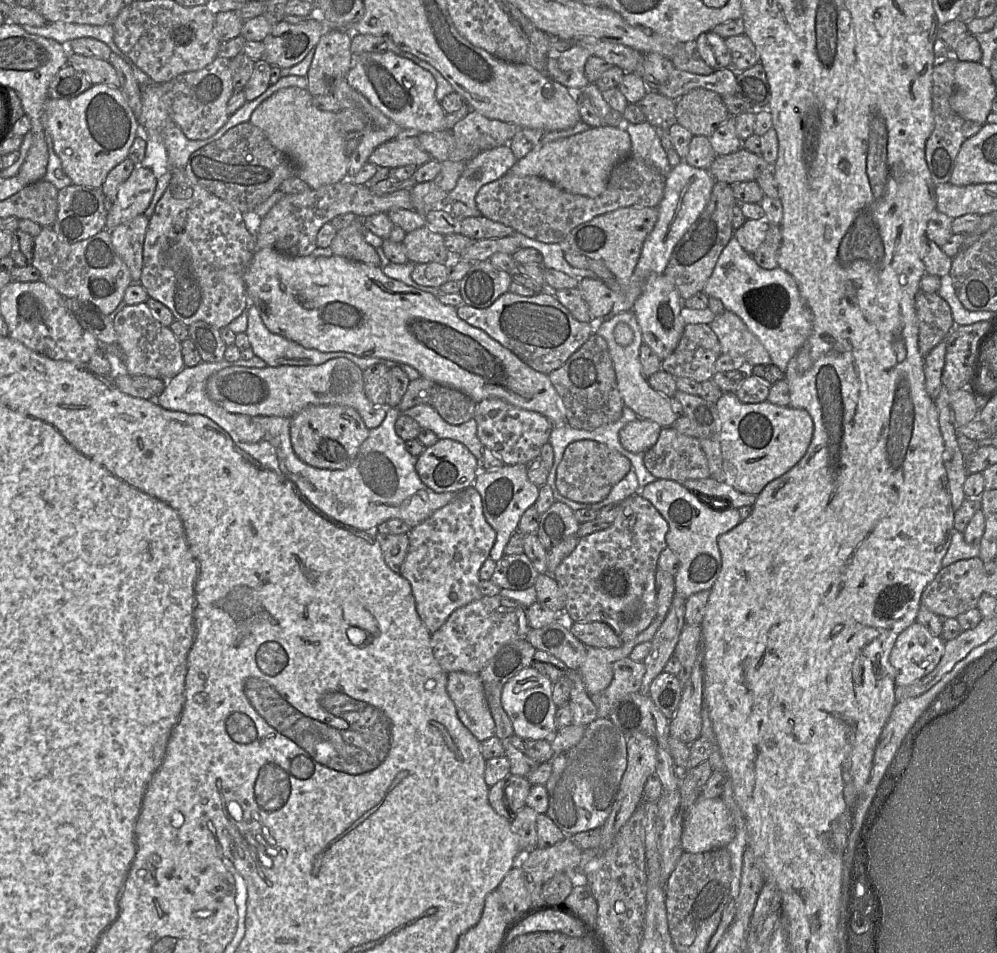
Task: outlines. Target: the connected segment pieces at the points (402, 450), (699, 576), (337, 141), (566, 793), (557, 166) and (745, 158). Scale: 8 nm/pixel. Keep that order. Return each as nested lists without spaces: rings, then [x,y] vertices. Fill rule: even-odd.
[[[222,360],[220,362],[201,362],[193,367],[184,367],[176,376],[166,381],[162,393],[155,397],[158,405],[167,410],[180,411],[188,414],[206,416],[224,429],[234,443],[248,453],[262,466],[278,475],[292,481],[307,500],[327,517],[351,526],[361,531],[375,531],[376,527],[389,519],[400,519],[411,528],[425,521],[437,509],[448,504],[456,495],[452,492],[437,493],[427,487],[419,478],[415,464],[417,457],[411,455],[405,447],[405,441],[395,432],[395,422],[400,416],[397,407],[388,407],[383,422],[369,431],[367,439],[360,446],[359,452],[353,463],[343,470],[320,469],[307,465],[294,453],[290,442],[290,418],[277,416],[251,416],[231,413],[216,404],[206,390],[208,378],[228,367],[235,366],[233,362]]]
[[[657,479],[654,482],[651,482],[647,484],[642,490],[641,490],[641,496],[650,501],[653,506],[658,510],[658,512],[664,517],[664,519],[667,521],[669,525],[669,530],[666,534],[666,543],[667,547],[669,547],[678,557],[680,561],[680,568],[678,572],[675,575],[675,594],[674,595],[679,595],[683,597],[684,599],[688,599],[691,595],[698,593],[703,590],[710,590],[716,581],[720,570],[721,570],[721,554],[718,546],[718,537],[730,530],[732,530],[734,527],[736,527],[741,521],[741,517],[739,515],[738,509],[734,507],[730,507],[729,509],[725,511],[716,511],[716,509],[721,509],[718,508],[717,506],[719,505],[713,505],[717,502],[711,501],[709,498],[706,497],[706,499],[709,501],[704,501],[701,500],[701,498],[698,497],[698,495],[690,490],[688,490],[683,484],[678,483],[674,480],[669,480],[669,479]]]
[[[298,87],[283,88],[263,101],[252,113],[250,122],[260,128],[270,143],[286,154],[296,167],[296,176],[312,189],[326,185],[341,183],[348,178],[349,157],[345,153],[345,141],[337,131],[337,115],[317,109],[313,105],[313,96],[306,89]]]
[[[598,717],[585,726],[581,740],[554,756],[552,772],[545,784],[549,795],[546,815],[571,837],[579,832],[601,828],[609,817],[627,767],[624,734],[608,718]]]
[[[624,124],[623,127],[590,127],[584,132],[533,146],[525,157],[516,161],[507,174],[541,177],[566,192],[597,197],[606,189],[614,166],[631,154],[631,139]]]
[[[744,147],[734,153],[717,156],[708,169],[716,181],[730,185],[756,181],[766,170],[772,170],[772,165],[766,162],[761,155],[748,151]]]

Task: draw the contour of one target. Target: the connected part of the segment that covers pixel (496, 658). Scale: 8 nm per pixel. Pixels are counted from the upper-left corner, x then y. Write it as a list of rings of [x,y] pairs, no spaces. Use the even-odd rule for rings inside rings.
[[[525,639],[502,647],[478,673],[495,723],[495,736],[507,740],[514,734],[510,718],[502,707],[504,684],[520,670],[531,666],[536,649]]]

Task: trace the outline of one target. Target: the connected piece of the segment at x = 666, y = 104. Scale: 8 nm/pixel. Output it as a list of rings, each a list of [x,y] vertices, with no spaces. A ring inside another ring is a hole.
[[[649,91],[636,105],[642,110],[649,122],[657,131],[667,131],[677,123],[676,100]]]

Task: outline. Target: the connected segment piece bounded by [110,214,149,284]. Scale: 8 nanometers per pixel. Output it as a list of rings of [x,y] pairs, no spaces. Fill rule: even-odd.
[[[144,214],[124,222],[111,232],[111,243],[128,267],[133,283],[140,284],[143,268],[143,245],[149,218]]]

